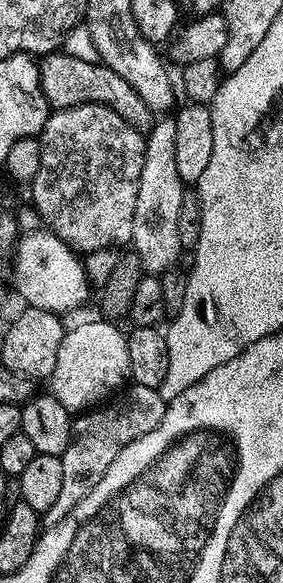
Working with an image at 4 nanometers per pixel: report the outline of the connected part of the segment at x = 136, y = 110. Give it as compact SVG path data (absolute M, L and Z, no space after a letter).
M53 52L43 55L39 59L38 67L40 88L49 107L65 110L71 106L81 106L87 102L102 104L114 112L118 112L118 116L122 116L122 120L126 120L126 124L130 124L135 130L147 132L152 129L154 113L147 106L146 101L138 96L138 92L126 80L122 80L117 72L112 72L103 62L87 62L63 52Z

